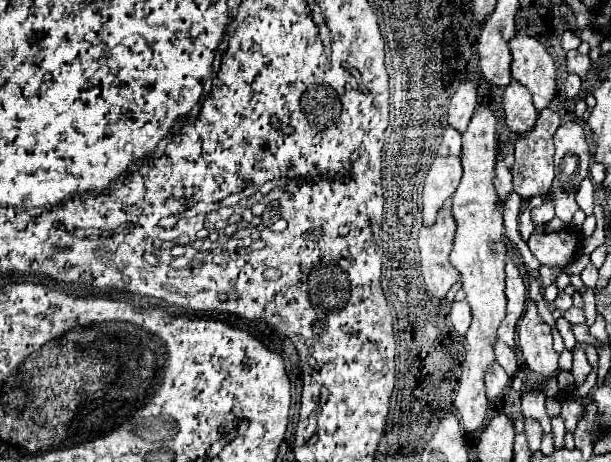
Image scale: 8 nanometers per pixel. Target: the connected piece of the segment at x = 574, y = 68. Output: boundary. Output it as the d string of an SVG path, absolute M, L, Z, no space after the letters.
M568 51L566 53L566 67L570 73L576 73L580 77L584 77L590 69L590 57L588 55L580 55L578 51Z

